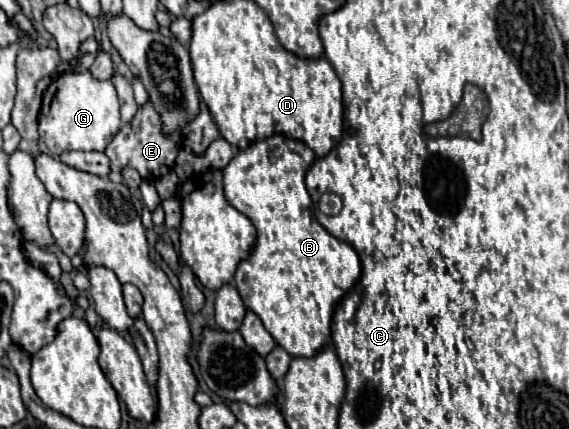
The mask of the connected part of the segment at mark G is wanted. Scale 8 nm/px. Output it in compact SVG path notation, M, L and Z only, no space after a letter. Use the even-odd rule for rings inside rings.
M88 70L82 74L64 72L56 76L56 80L44 92L38 116L38 132L48 150L56 156L66 150L104 152L120 128L120 102L110 80L94 80Z

